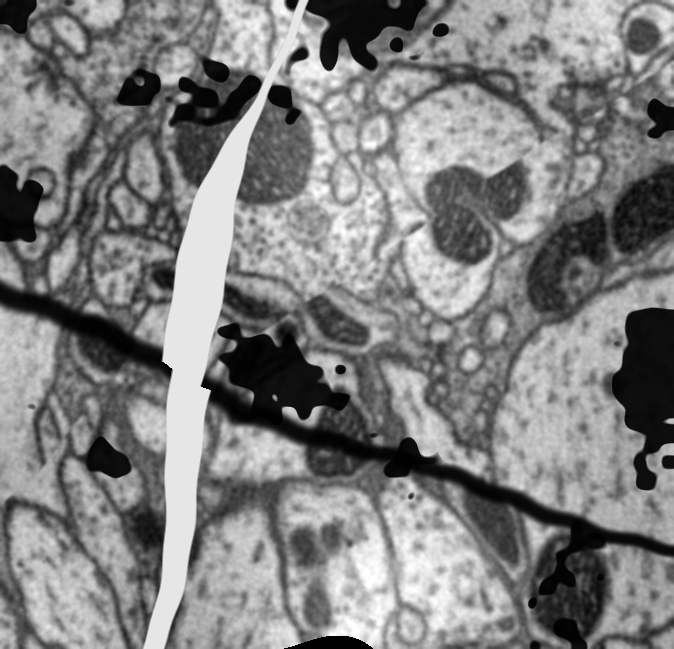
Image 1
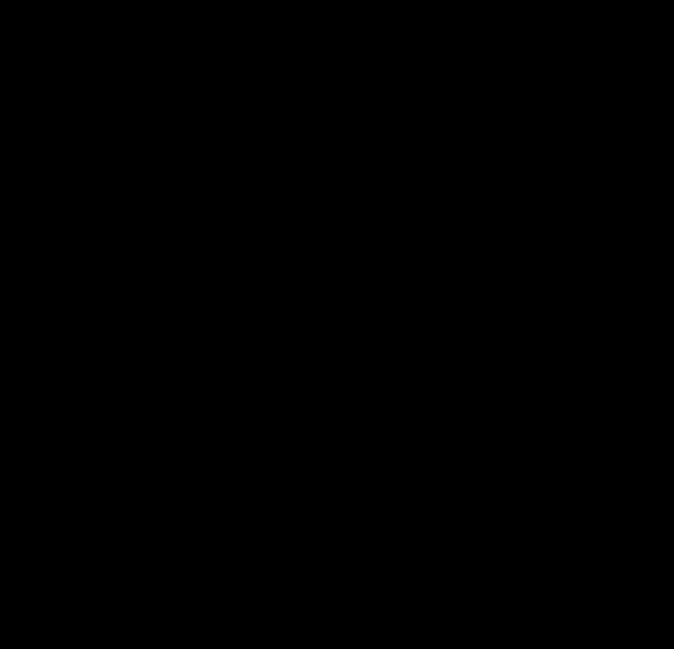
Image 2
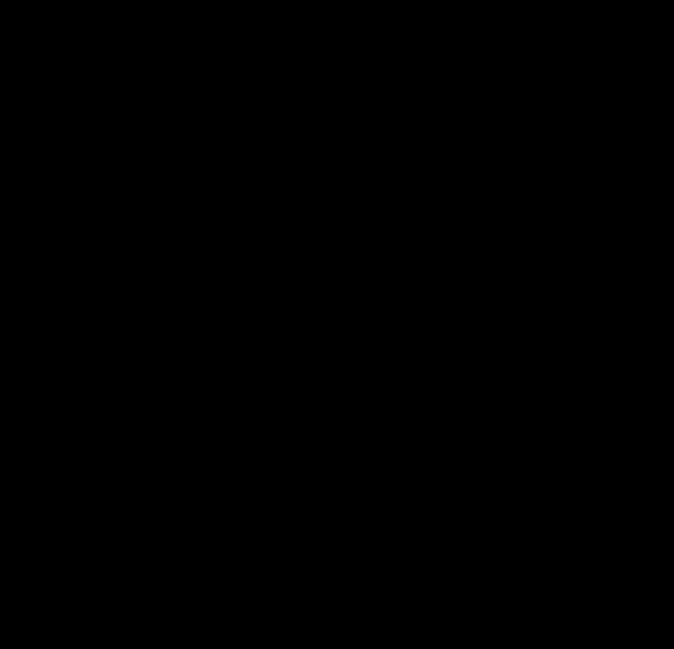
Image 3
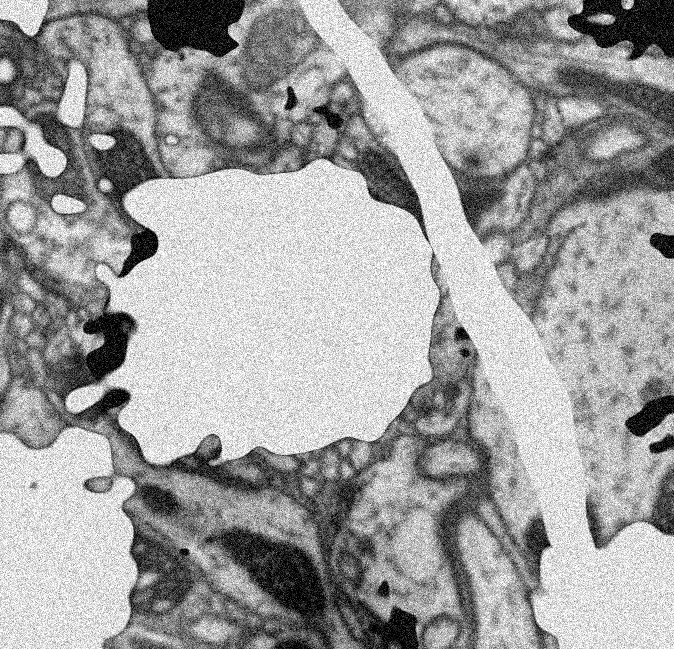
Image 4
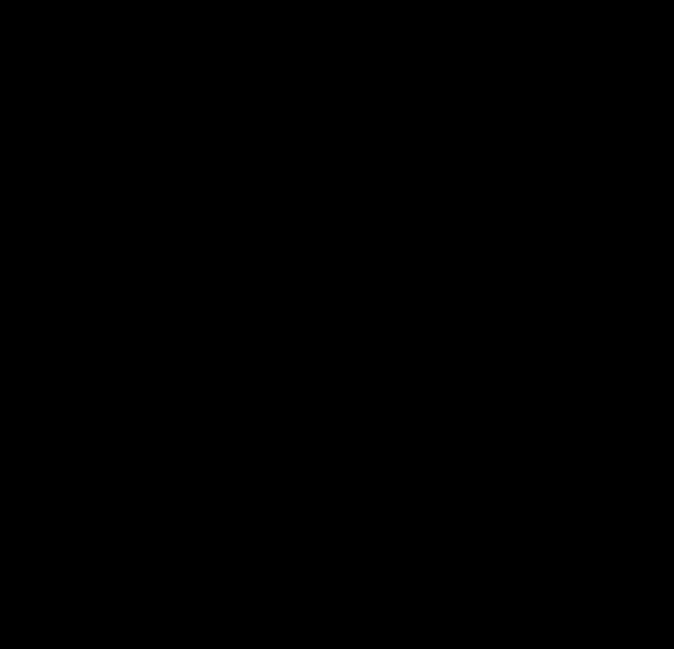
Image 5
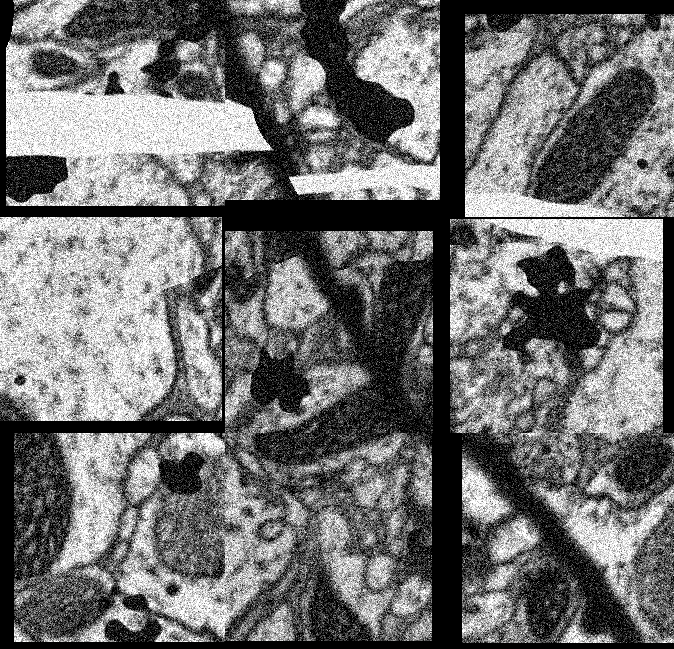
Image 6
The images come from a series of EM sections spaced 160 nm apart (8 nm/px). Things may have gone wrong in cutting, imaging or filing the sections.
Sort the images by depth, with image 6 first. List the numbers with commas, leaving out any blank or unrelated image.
6, 4, 1

